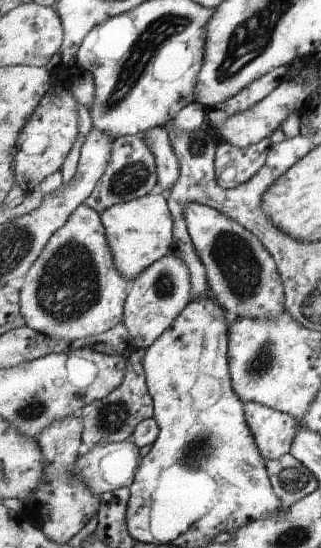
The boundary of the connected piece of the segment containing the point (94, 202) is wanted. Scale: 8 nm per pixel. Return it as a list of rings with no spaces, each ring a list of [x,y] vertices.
[[[140,132],[138,135],[121,137],[113,143],[112,159],[98,181],[97,189],[84,201],[84,205],[95,208],[96,211],[104,213],[109,207],[114,207],[119,203],[131,202],[135,199],[150,195],[158,190],[159,175],[156,156],[152,153],[146,133]]]

